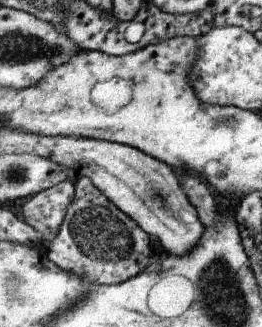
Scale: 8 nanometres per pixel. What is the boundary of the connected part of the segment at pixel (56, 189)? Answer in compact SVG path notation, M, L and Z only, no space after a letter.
M65 180L30 198L22 205L24 222L42 235L45 239L42 249L45 250L49 242L56 237L62 221L66 217L66 209L72 203L75 195L75 183Z

